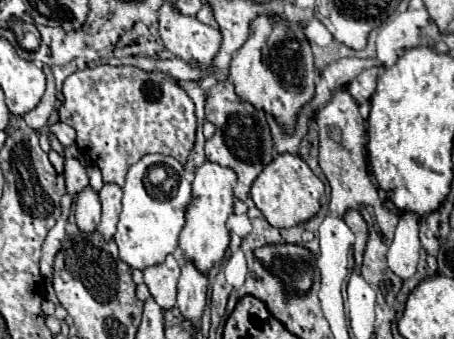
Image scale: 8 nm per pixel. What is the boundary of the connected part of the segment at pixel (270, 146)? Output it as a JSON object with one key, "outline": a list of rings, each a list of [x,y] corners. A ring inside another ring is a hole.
{"outline":[[[218,79],[206,95],[206,121],[214,123],[216,127],[214,137],[206,141],[206,159],[236,171],[238,185],[234,187],[234,195],[236,199],[246,201],[252,181],[274,159],[274,139],[266,123],[266,115],[260,109],[246,105],[246,101],[238,101],[234,85]]]}

